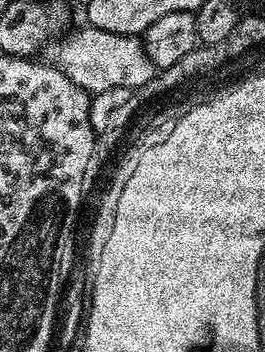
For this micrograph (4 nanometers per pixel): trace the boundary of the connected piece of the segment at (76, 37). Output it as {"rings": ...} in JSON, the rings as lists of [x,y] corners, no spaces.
{"rings":[[[89,24],[83,25],[83,27],[83,30],[71,29],[61,40],[55,41],[49,47],[51,50],[48,62],[64,76],[71,78],[77,86],[84,88],[87,94],[93,96],[100,92],[108,92],[108,88],[120,88],[121,86],[133,91],[130,84],[130,74],[134,74],[134,66],[138,66],[138,70],[142,70],[142,74],[146,74],[146,78],[138,78],[138,83],[141,86],[148,84],[148,80],[154,78],[156,67],[150,63],[147,55],[142,58],[142,62],[138,62],[138,58],[130,58],[130,54],[146,54],[141,37],[108,32],[101,35],[102,42],[90,47],[96,37],[96,31]]]}

